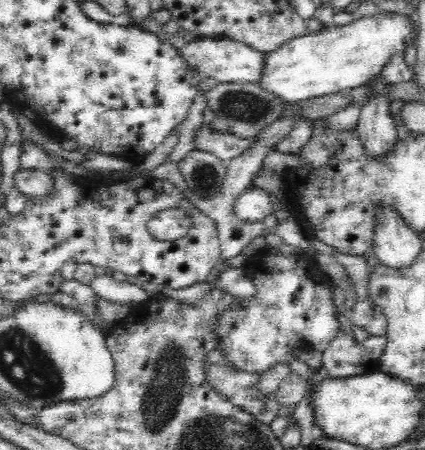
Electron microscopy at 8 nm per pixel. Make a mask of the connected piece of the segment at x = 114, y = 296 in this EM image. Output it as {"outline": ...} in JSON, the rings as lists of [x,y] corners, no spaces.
{"outline":[[[110,275],[96,277],[90,287],[96,296],[114,303],[141,305],[150,299],[150,295],[142,289],[140,282],[132,284],[116,281]]]}

